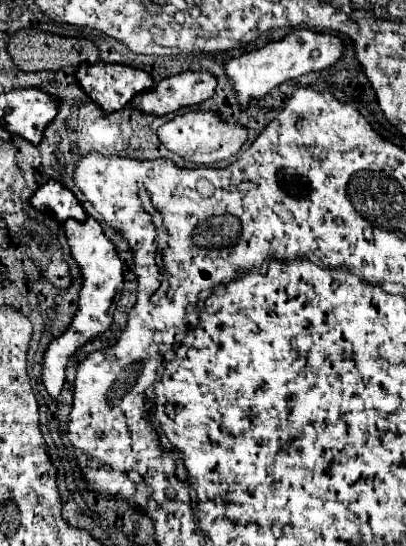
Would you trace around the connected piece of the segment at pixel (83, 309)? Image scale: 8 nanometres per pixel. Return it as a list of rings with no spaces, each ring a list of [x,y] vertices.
[[[88,217],[86,221],[76,221],[76,219],[68,219],[64,223],[66,227],[66,239],[70,245],[70,251],[74,255],[74,259],[78,261],[82,275],[84,275],[84,285],[80,291],[80,303],[78,303],[78,311],[68,327],[66,333],[62,333],[58,339],[54,339],[48,345],[48,351],[44,355],[44,369],[42,369],[42,381],[46,385],[46,391],[50,397],[58,397],[62,391],[62,385],[66,381],[64,371],[68,367],[68,363],[74,359],[76,351],[82,349],[86,343],[90,343],[94,337],[104,335],[110,325],[112,325],[112,315],[116,309],[116,297],[118,293],[124,289],[124,263],[118,255],[118,249],[114,247],[112,241],[108,241],[108,237],[104,235],[102,225]]]

